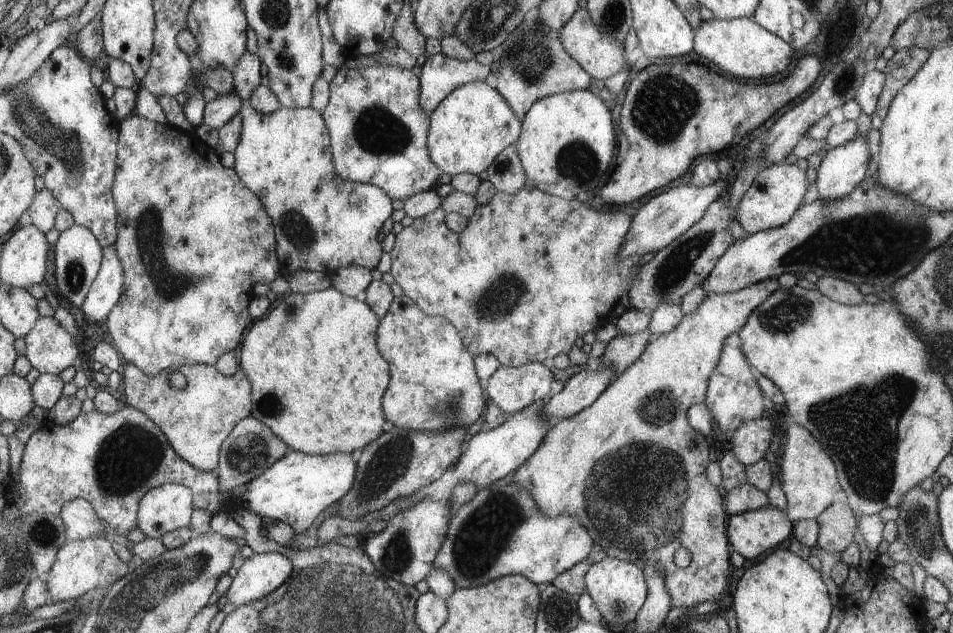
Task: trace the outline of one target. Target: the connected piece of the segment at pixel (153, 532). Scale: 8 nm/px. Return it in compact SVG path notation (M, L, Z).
M166 483L153 487L141 498L136 521L147 538L160 539L166 532L188 527L192 510L190 487Z

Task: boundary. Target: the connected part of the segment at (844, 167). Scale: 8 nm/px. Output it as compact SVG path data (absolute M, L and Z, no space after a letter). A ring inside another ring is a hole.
M859 135L852 142L823 153L814 184L815 197L822 202L846 198L867 178L871 158L868 139Z

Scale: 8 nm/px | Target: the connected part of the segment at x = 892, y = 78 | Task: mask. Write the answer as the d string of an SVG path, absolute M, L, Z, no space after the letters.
M911 46L897 50L893 57L886 61L883 71L886 83L880 93L875 112L881 119L886 116L894 96L902 90L904 84L908 84L914 78L914 74L924 66L929 56L929 49Z

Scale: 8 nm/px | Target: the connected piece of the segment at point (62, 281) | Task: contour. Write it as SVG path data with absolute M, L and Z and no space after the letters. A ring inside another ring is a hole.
M74 224L68 230L60 233L58 241L54 244L54 266L56 266L54 273L60 295L65 298L64 300L67 305L80 307L84 304L85 299L88 297L89 289L92 288L93 282L101 270L103 257L104 248L101 246L101 242L98 242L97 235L85 226Z

